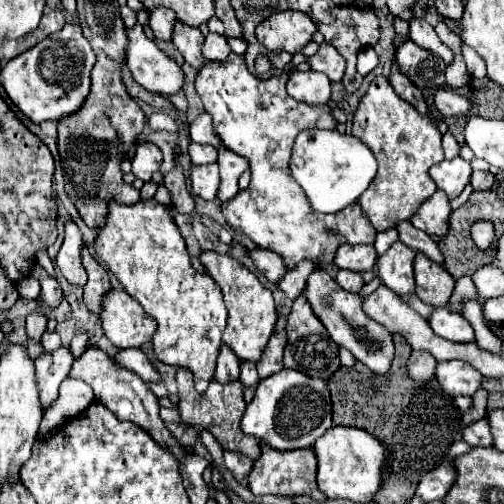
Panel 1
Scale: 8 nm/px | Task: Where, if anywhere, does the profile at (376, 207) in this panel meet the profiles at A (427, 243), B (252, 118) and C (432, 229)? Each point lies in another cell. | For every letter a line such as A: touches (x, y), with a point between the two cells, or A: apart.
A: touches (400, 220)
B: touches (366, 218)
C: touches (421, 202)

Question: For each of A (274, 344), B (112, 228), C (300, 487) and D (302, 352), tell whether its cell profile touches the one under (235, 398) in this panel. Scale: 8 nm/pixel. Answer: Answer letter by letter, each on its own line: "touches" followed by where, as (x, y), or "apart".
A: apart
B: touches (194, 379)
C: touches (260, 452)
D: apart

